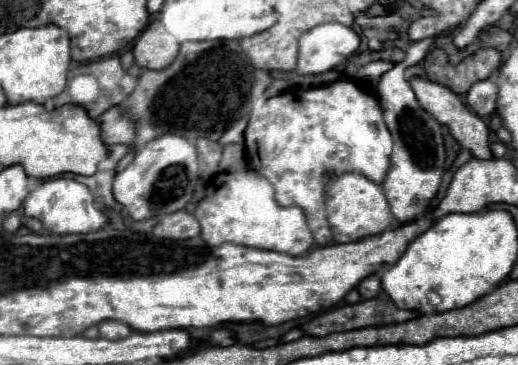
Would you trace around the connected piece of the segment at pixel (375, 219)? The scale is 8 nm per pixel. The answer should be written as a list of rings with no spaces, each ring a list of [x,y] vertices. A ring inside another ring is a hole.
[[[344,173],[330,179],[326,185],[326,215],[336,243],[358,241],[362,237],[382,233],[394,225],[394,215],[390,213],[382,187],[368,181],[360,173]]]

